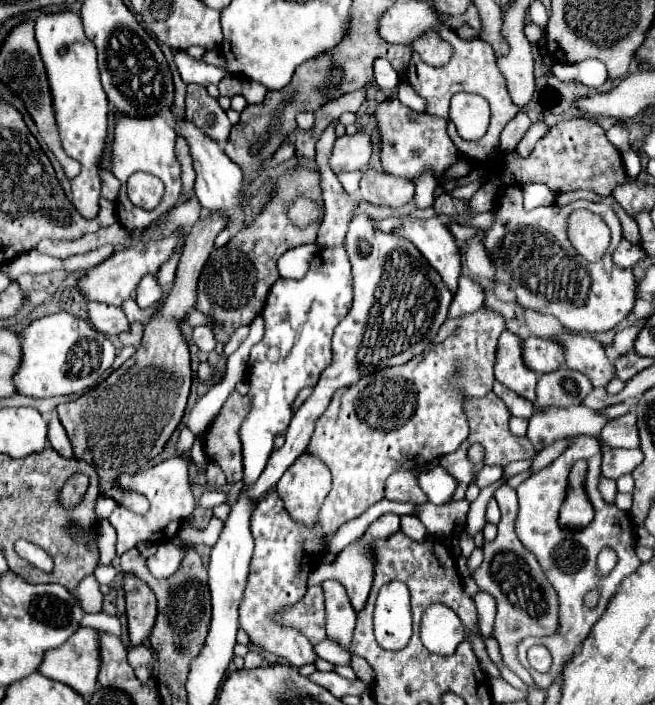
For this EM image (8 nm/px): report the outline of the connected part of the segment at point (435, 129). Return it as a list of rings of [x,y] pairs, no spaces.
[[[387,99],[379,103],[375,119],[377,131],[381,135],[381,165],[389,175],[401,179],[417,179],[423,173],[431,171],[435,179],[441,181],[451,165],[463,161],[463,155],[459,155],[459,149],[455,147],[455,143],[451,143],[451,137],[447,135],[447,121],[441,117],[415,113],[399,99]]]

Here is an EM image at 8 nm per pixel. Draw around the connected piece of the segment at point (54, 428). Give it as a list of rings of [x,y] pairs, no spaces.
[[[53,417],[49,423],[49,443],[61,457],[65,457],[65,459],[73,457],[71,441],[69,441],[69,437],[67,437],[67,433],[65,433],[65,429],[57,417]]]

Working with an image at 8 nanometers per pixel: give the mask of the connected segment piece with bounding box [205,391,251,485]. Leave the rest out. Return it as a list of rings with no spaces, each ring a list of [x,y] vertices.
[[[233,391],[219,415],[211,421],[205,431],[207,457],[217,463],[227,475],[227,483],[239,483],[243,479],[243,455],[239,443],[239,427],[243,417],[251,411],[251,399]]]

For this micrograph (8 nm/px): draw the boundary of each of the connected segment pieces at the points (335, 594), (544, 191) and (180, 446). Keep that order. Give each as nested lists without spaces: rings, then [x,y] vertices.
[[[323,581],[321,587],[325,593],[327,637],[349,651],[355,629],[355,611],[339,581]]]
[[[521,183],[523,191],[523,207],[527,211],[537,209],[541,205],[551,205],[555,201],[555,193],[551,195],[545,185],[533,185],[533,183]]]
[[[185,427],[185,429],[181,429],[181,433],[179,433],[179,439],[177,439],[177,451],[181,451],[181,453],[187,453],[189,449],[191,449],[191,445],[193,445],[193,441],[195,441],[195,435]]]

